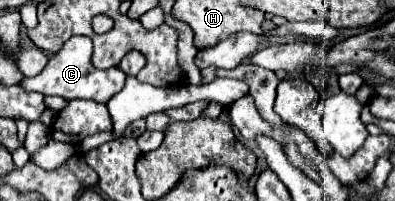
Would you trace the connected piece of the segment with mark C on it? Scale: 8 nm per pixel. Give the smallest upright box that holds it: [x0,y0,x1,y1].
[20,37,126,103]

